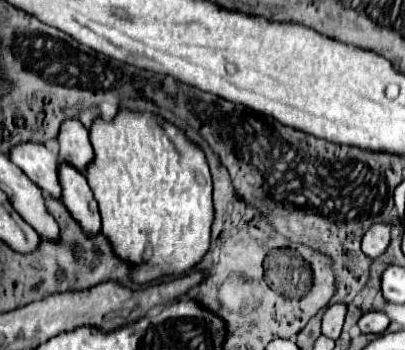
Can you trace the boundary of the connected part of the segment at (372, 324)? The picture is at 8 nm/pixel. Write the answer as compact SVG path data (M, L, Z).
M367 312L359 320L359 328L363 334L383 334L389 326L389 318L383 312Z

